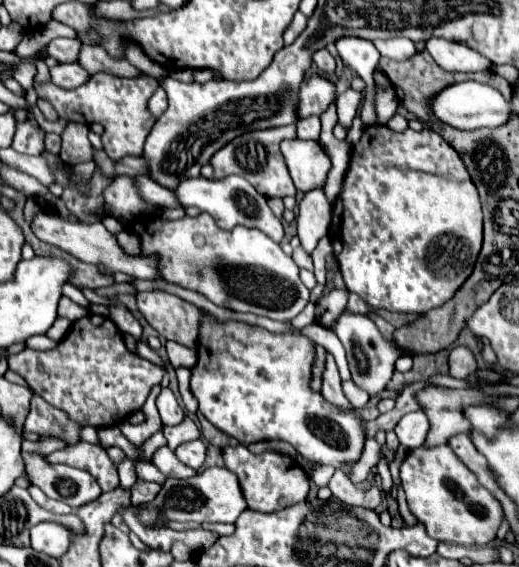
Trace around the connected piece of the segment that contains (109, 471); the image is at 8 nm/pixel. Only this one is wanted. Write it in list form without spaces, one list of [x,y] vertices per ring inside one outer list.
[[[79,442],[65,450],[51,452],[45,456],[45,460],[51,464],[61,462],[61,464],[69,464],[69,466],[87,470],[97,480],[97,484],[101,486],[103,492],[109,492],[111,488],[117,488],[117,484],[119,484],[117,468],[109,460],[105,448],[89,444],[89,442]]]

